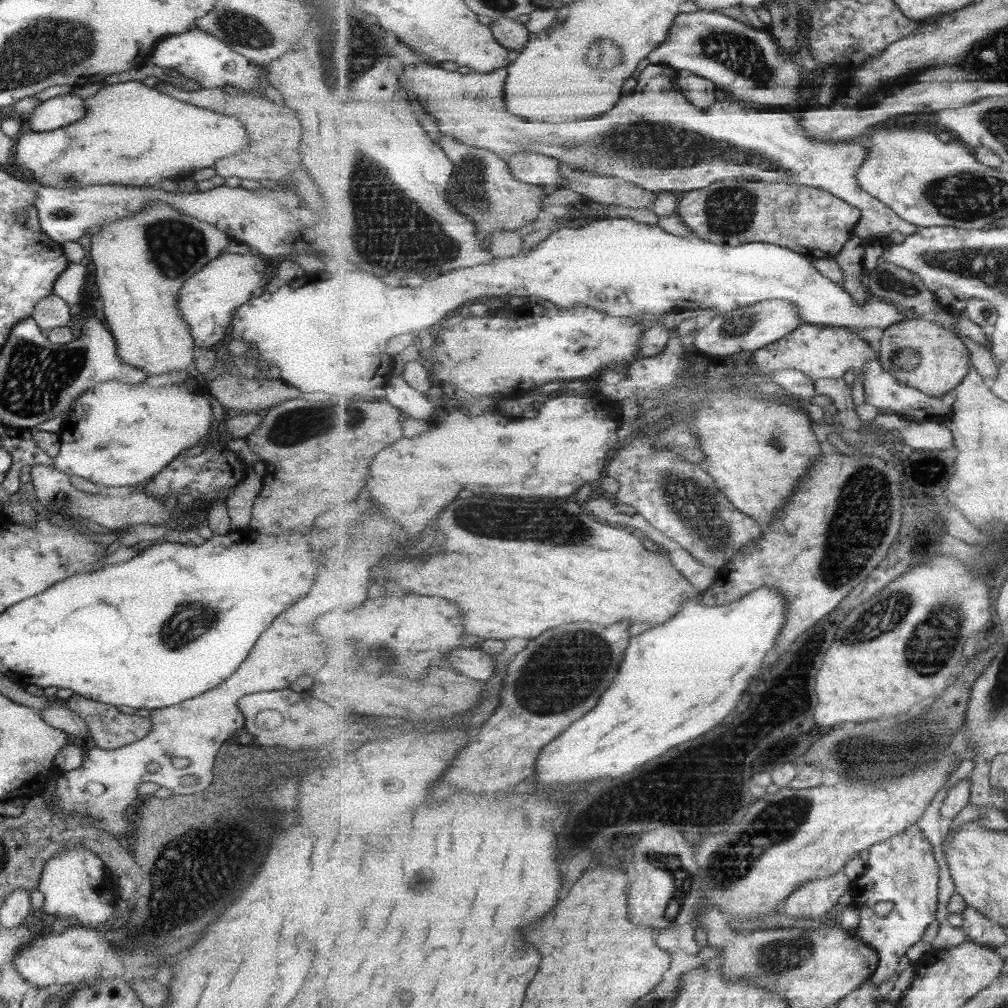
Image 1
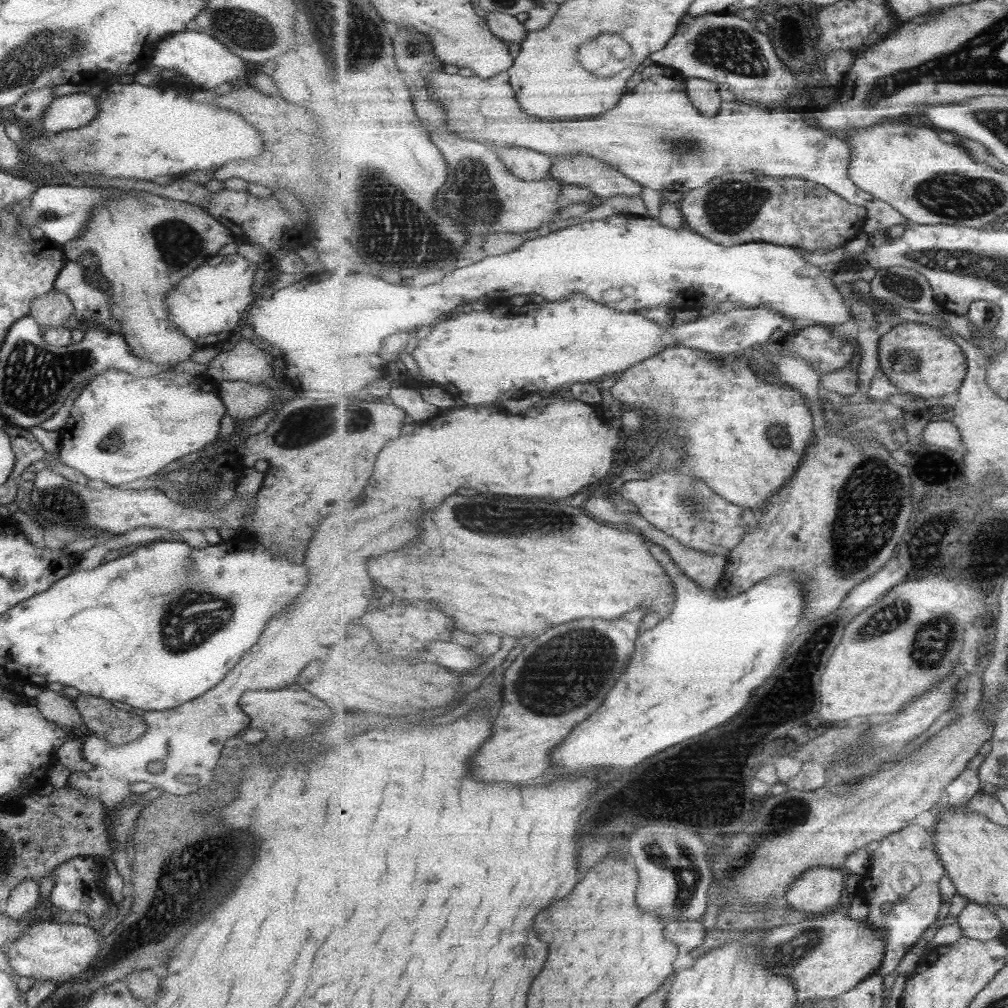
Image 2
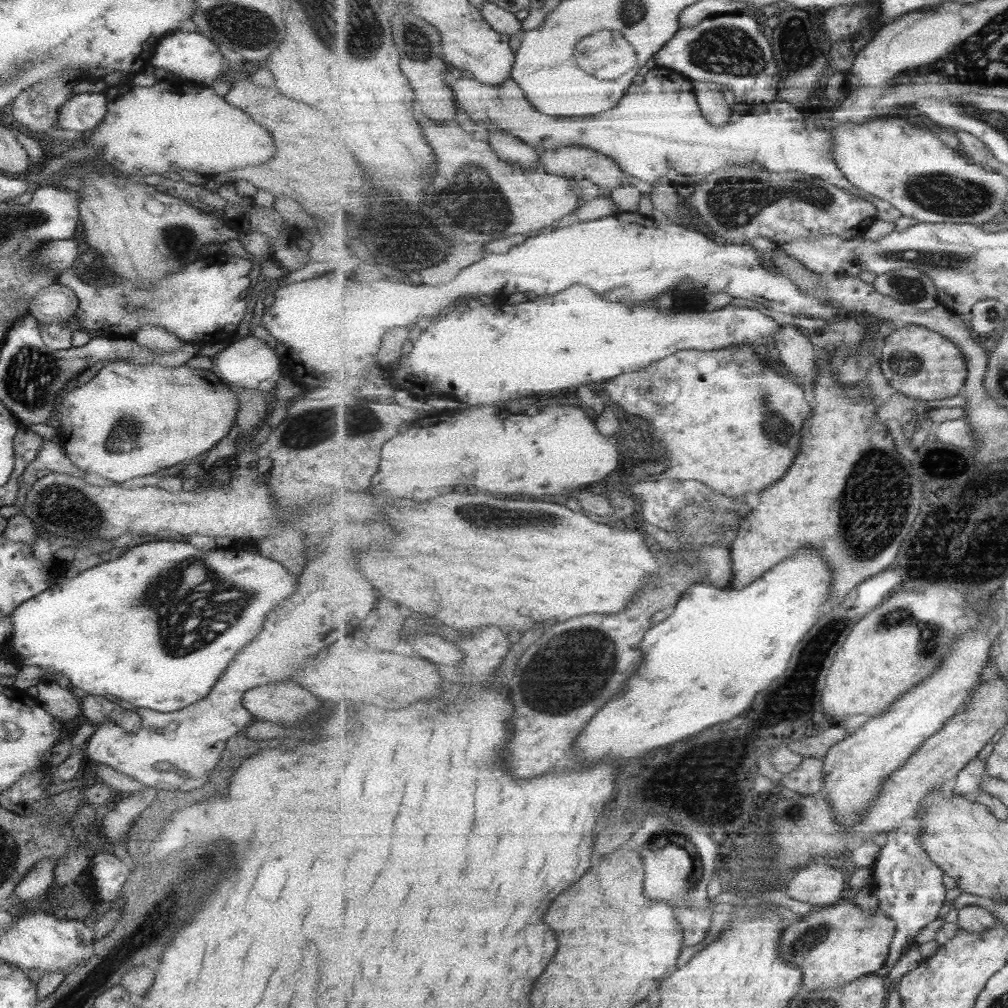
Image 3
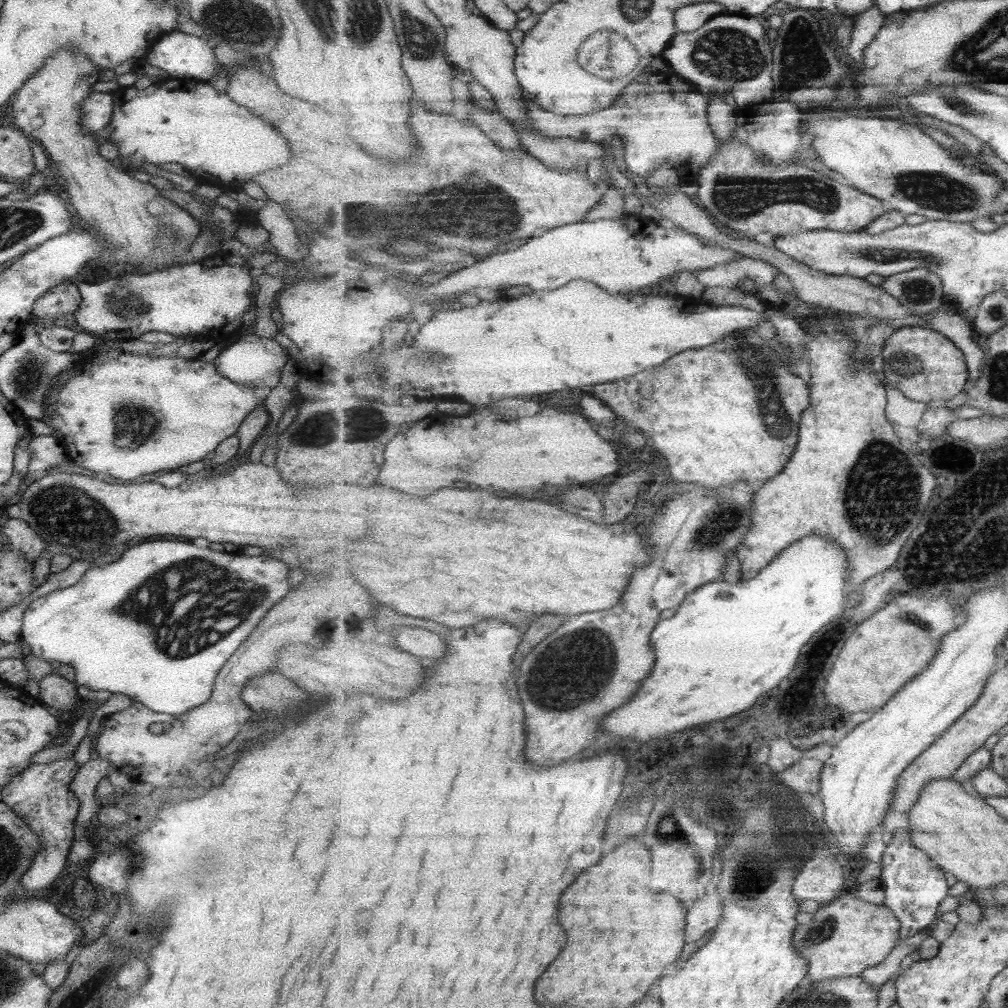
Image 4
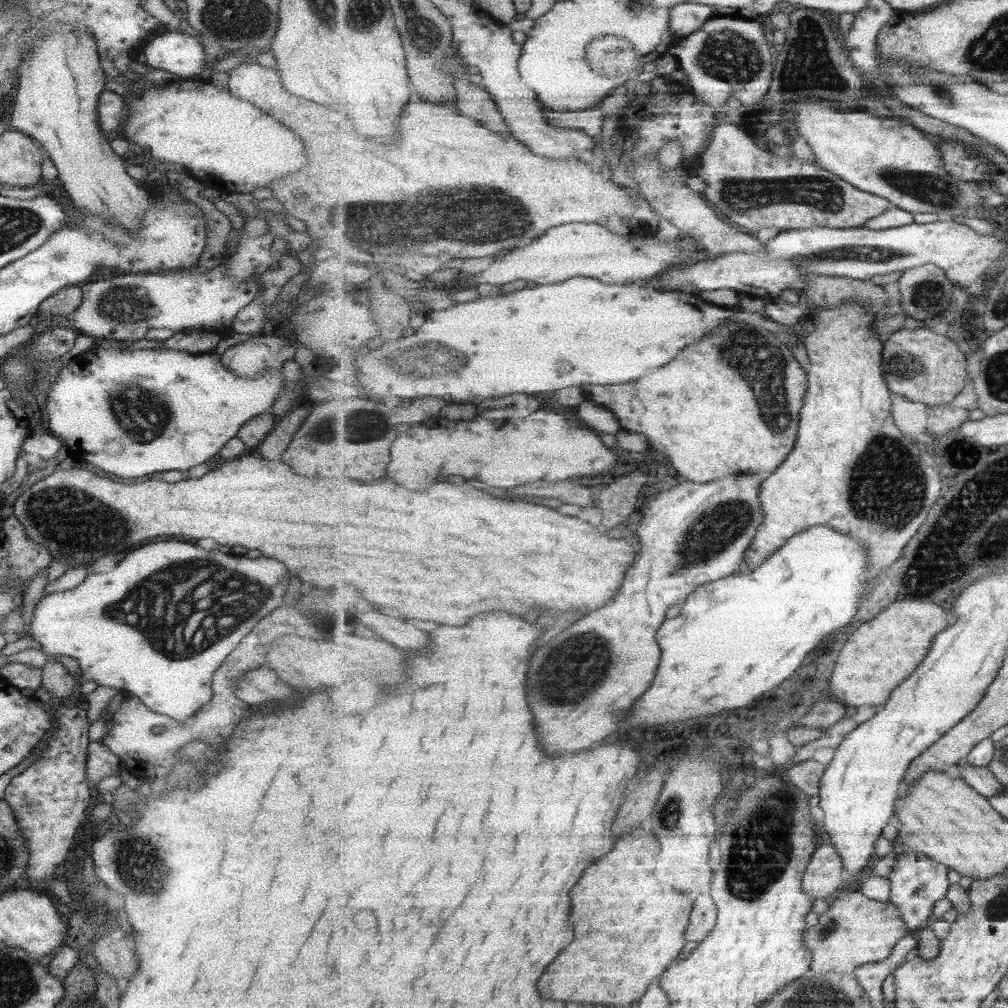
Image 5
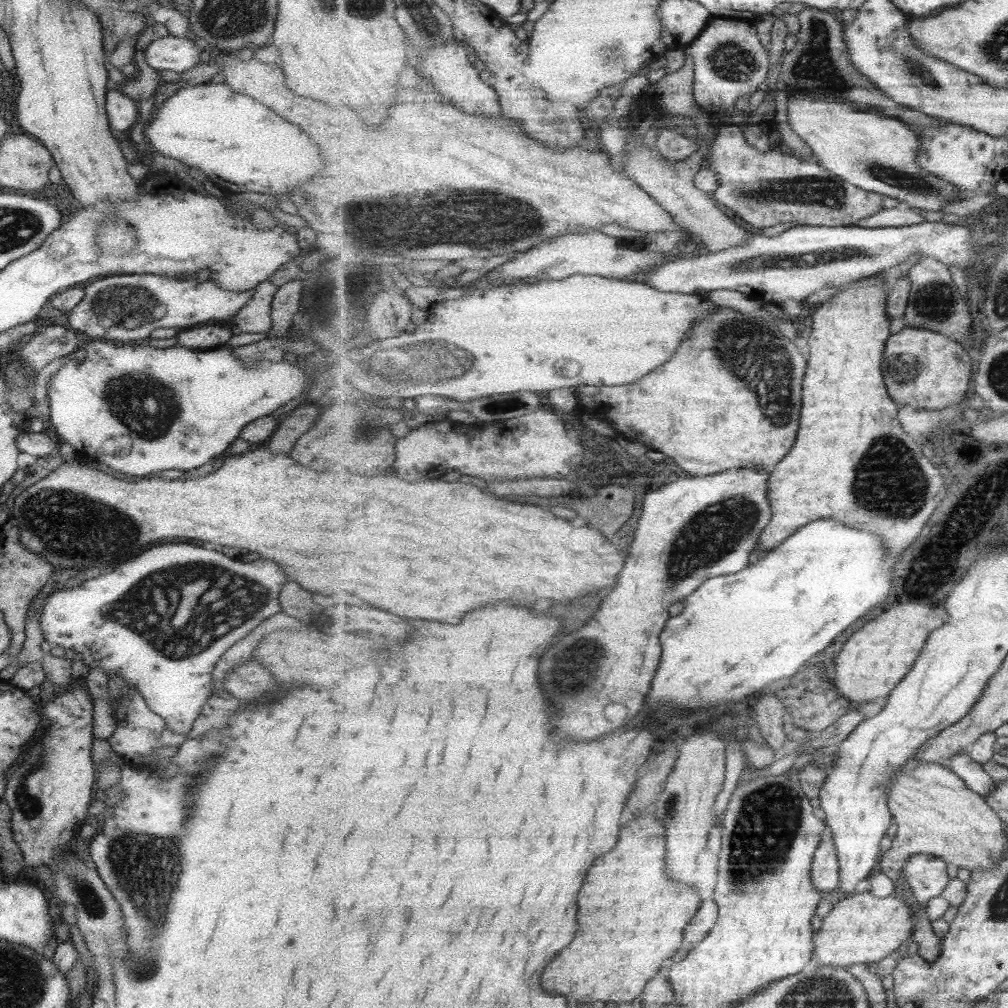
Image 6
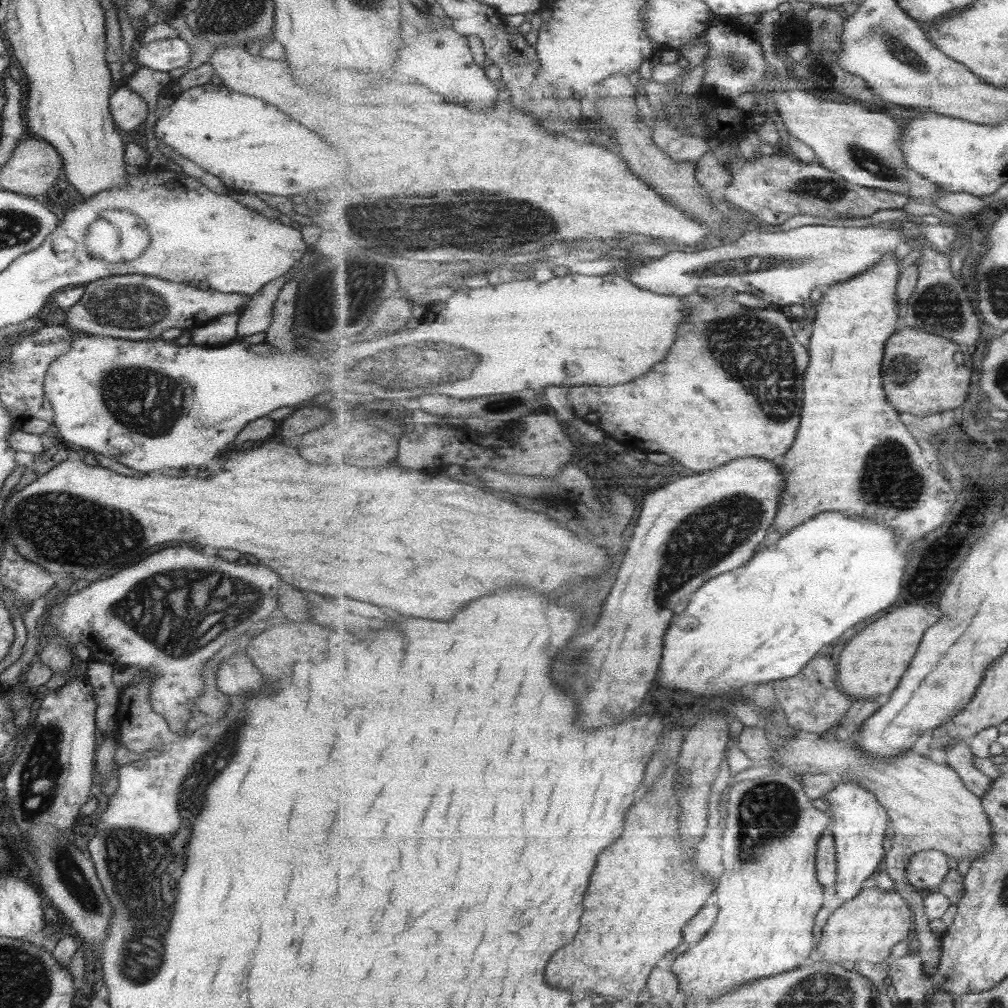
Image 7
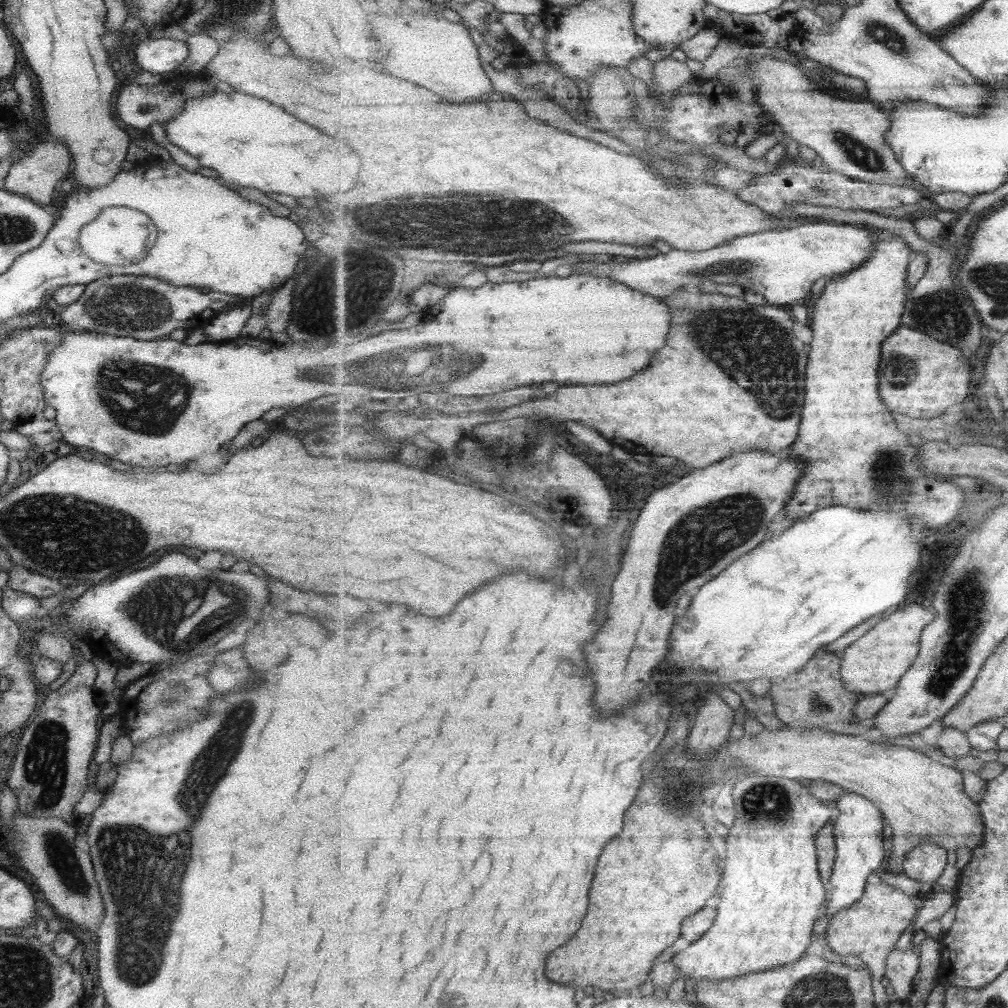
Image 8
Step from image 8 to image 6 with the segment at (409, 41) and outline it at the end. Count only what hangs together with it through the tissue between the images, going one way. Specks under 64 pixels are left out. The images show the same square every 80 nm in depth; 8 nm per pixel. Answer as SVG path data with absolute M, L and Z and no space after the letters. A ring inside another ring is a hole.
M453 38L445 45L433 47L429 54L425 54L425 58L421 62L421 72L427 74L435 82L437 90L441 94L445 94L451 104L459 106L467 114L487 116L489 118L502 116L499 93L488 82L483 82L479 78L481 66L475 63L471 51L465 43Z

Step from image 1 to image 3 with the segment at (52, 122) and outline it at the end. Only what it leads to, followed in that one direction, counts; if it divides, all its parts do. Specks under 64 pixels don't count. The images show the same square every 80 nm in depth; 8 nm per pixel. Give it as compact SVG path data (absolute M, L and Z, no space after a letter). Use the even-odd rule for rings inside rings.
M103 92L71 95L56 110L54 126L81 133L91 130L103 118L105 103Z

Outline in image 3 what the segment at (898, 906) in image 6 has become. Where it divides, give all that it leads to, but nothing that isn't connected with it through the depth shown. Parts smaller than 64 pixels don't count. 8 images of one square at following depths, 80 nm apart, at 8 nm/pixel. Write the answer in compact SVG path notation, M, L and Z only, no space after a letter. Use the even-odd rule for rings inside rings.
M851 895L835 905L814 909L801 921L788 924L784 930L779 950L791 965L803 971L807 991L841 989L857 978L871 975L885 966L890 946L896 935L896 922L884 912L864 910Z

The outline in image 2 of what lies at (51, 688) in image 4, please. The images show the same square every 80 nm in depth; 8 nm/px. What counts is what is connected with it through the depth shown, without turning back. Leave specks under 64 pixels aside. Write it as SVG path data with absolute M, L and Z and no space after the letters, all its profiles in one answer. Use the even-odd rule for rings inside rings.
M45 685L40 687L40 691L41 693L32 701L43 718L61 727L73 728L73 730L83 725L82 718L70 698L63 696L62 693L45 689Z

